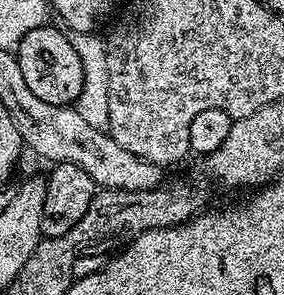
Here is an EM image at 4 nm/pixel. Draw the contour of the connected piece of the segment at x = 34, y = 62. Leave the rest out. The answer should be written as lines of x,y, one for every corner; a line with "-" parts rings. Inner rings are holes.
47,23
36,27
20,39
16,50
20,75
24,75
24,83
28,83
36,99
44,99
44,103
53,105
73,106
84,87
84,69
69,36
61,28
53,29
52,25

